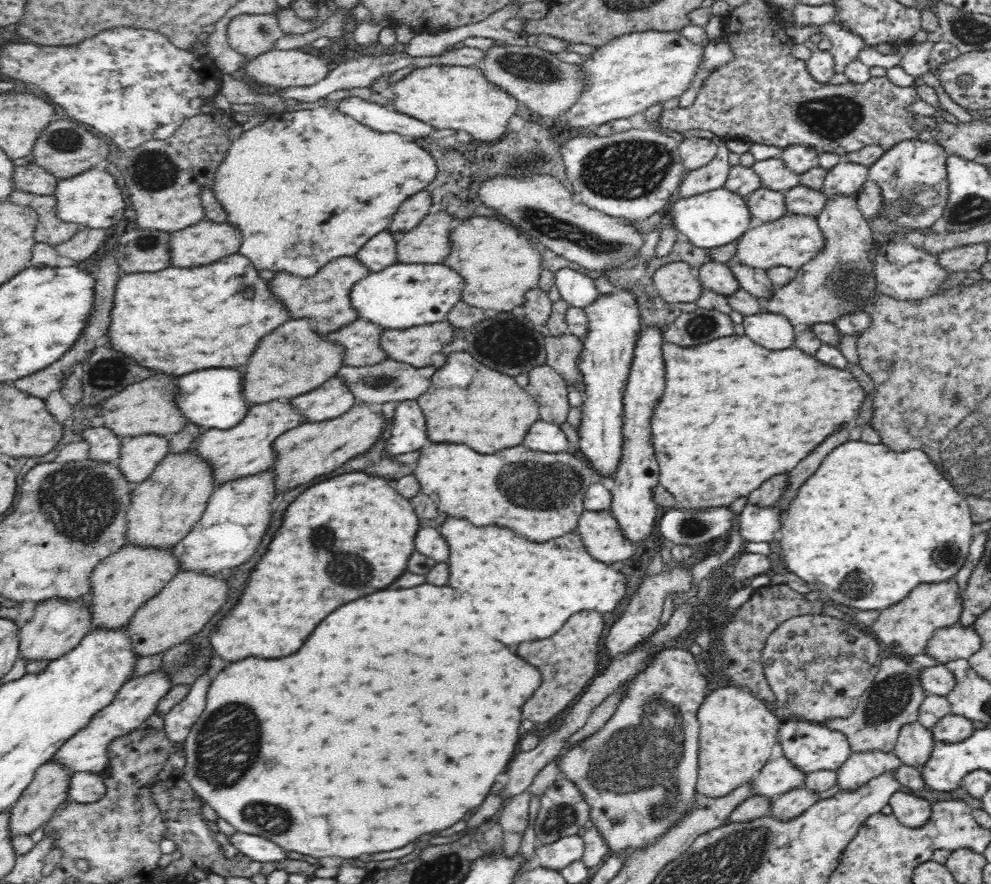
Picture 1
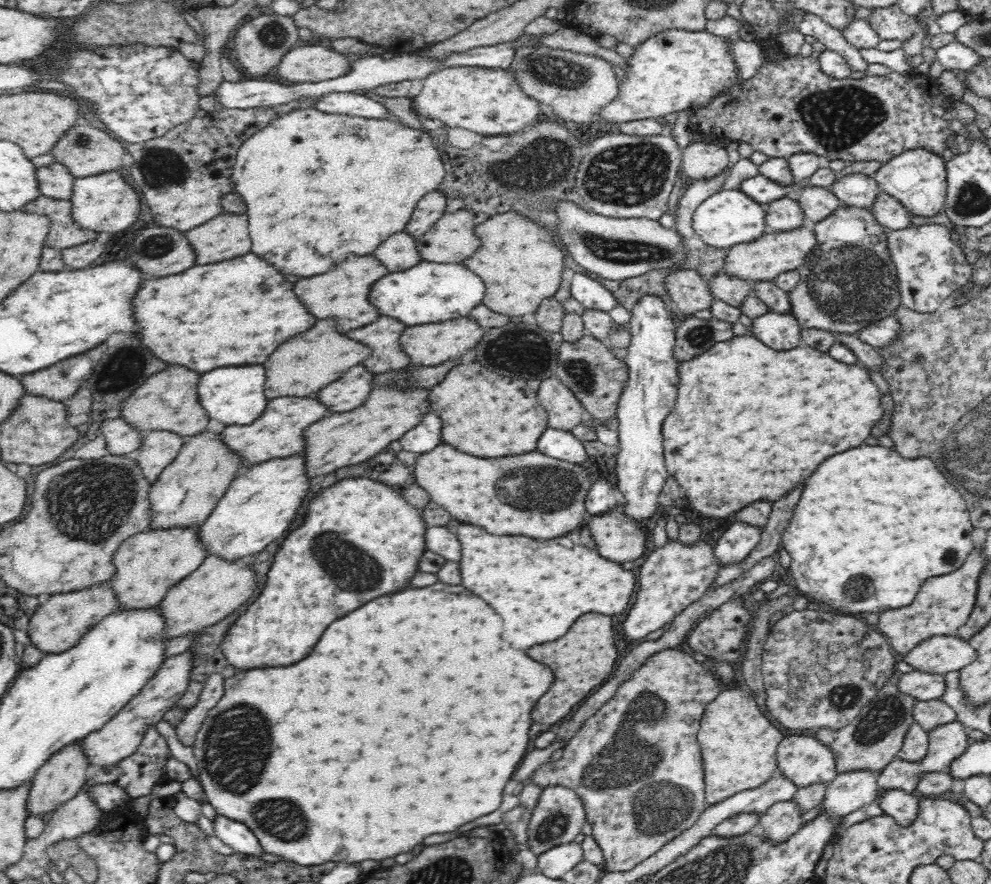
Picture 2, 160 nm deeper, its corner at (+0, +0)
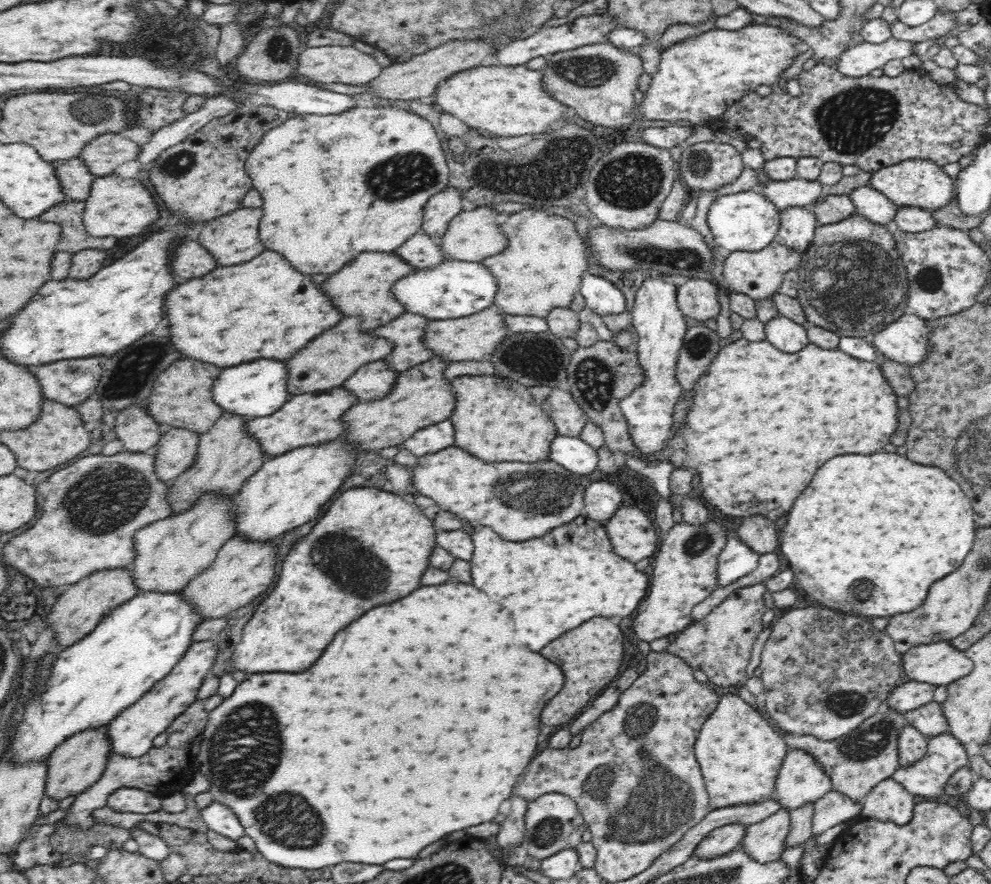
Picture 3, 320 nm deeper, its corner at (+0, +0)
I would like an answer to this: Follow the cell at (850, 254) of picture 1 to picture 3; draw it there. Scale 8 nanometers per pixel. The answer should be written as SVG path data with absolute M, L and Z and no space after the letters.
M852 215L838 224L820 225L810 246L800 253L799 297L810 324L841 337L864 338L880 332L908 312L909 284L905 264L898 252L892 228L874 224L862 215Z

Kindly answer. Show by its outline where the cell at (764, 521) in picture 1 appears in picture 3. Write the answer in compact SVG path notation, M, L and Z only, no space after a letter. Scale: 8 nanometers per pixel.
M730 534L726 546L719 554L716 580L718 587L725 587L750 574L759 563L756 551L744 545L735 534Z

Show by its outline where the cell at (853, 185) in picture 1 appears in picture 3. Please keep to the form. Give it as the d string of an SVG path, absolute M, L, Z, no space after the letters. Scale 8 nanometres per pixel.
M864 186L864 188L854 190L849 198L854 203L858 215L862 215L874 224L893 228L894 217L899 207L883 196L882 192Z

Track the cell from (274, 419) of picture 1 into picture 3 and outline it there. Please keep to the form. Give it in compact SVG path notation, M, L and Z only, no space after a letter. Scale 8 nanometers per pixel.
M343 386L326 391L294 395L282 410L270 416L249 420L247 422L248 433L262 445L268 459L277 457L294 448L341 438L348 430L343 414L358 402L360 400L357 400L357 396Z

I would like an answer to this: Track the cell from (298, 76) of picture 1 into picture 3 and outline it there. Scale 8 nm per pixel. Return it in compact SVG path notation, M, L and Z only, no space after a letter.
M319 46L306 48L299 56L297 76L300 81L307 81L311 84L328 82L341 82L358 86L368 84L382 72L382 66L372 55L364 53L353 46Z

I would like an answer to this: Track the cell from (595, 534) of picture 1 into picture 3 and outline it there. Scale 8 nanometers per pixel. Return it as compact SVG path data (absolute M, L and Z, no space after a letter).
M621 506L605 524L618 556L640 562L656 552L658 538L654 520L641 508Z

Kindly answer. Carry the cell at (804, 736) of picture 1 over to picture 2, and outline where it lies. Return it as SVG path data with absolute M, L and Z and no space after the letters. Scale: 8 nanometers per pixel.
M786 736L777 748L777 771L796 788L813 784L828 786L836 779L834 753L816 737Z

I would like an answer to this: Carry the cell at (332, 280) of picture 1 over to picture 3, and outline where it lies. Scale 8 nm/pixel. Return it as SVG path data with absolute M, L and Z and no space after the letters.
M367 252L351 260L342 270L332 274L322 290L334 300L334 304L348 316L360 316L361 329L373 331L376 327L388 324L407 312L406 307L394 297L394 283L414 274L418 268L408 264L395 252Z

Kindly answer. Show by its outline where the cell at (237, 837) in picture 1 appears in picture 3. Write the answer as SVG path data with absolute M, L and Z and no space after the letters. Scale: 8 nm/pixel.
M212 801L200 813L207 828L218 834L224 834L235 841L245 835L244 827L240 824L234 811L224 804Z

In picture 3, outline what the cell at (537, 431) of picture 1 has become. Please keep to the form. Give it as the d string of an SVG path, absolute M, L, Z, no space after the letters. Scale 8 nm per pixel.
M559 435L550 445L550 459L578 476L589 476L597 469L597 450L580 438Z

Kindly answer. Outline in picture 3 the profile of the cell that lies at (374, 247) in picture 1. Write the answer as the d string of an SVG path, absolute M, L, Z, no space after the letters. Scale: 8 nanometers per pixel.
M423 232L408 238L394 252L418 270L434 268L448 259L442 250L440 240Z

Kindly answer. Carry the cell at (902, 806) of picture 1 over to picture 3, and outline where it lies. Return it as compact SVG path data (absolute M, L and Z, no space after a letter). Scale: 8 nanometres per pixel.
M888 778L876 784L866 795L860 816L862 819L878 819L904 825L910 822L915 804L914 795L894 779Z

